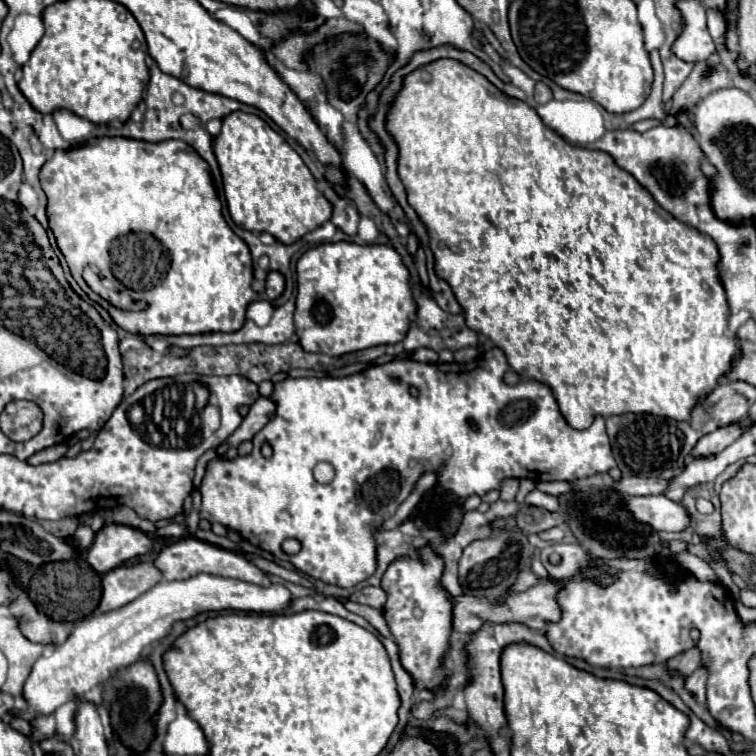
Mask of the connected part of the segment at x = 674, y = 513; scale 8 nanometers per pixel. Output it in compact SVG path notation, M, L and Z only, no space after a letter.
M645 495L645 497L629 497L623 501L627 511L633 515L633 519L637 523L649 525L655 531L683 531L689 525L689 515L685 511L683 505L677 505L673 501L669 501L665 495Z

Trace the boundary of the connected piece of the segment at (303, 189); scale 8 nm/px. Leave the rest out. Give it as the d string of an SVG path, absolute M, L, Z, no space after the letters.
M243 111L223 117L223 129L215 137L213 151L219 161L223 185L227 185L227 209L235 225L253 233L271 233L277 241L289 245L331 219L333 205L317 189L315 177L307 169L299 153L293 151L289 143L277 131L273 131L261 117Z

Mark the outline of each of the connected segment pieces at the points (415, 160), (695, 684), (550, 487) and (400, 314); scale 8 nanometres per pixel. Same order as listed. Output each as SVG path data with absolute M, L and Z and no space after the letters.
M439 59L427 65L427 69L433 75L431 83L423 83L419 71L405 79L405 87L397 95L387 117L387 129L399 143L399 177L407 189L409 205L419 213L429 229L431 249L435 253L435 271L451 285L465 311L469 327L487 335L499 349L503 349L509 367L517 375L547 385L557 399L561 415L573 429L587 429L595 417L625 413L647 413L675 421L689 421L693 407L721 383L741 355L737 337L725 335L729 303L719 275L721 257L713 241L661 209L653 197L629 173L619 169L607 153L569 145L561 135L543 125L535 109L519 99L503 95L477 71L451 59Z
M701 667L685 679L685 689L695 697L699 705L705 705L705 683L707 683L707 673Z
M539 481L539 483L537 483L537 489L543 491L543 493L549 493L549 495L553 495L553 497L559 497L559 495L571 493L571 491L573 491L573 485L567 483L567 481L551 481L551 483Z
M351 241L321 243L311 247L297 261L297 301L295 301L295 333L309 353L345 355L375 345L395 345L405 339L411 317L417 313L413 281L399 251L387 243L357 245Z

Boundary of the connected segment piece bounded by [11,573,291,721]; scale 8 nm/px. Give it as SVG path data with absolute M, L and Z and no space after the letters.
M197 575L191 577L189 581L161 581L161 585L155 585L153 589L149 589L149 593L143 593L141 597L137 597L137 601L131 601L129 605L113 611L113 613L103 613L103 615L91 615L91 619L81 621L75 631L71 633L71 637L53 649L53 653L45 653L41 655L33 669L31 675L25 681L23 687L23 699L25 699L25 709L13 709L11 715L13 717L21 717L27 721L33 721L41 715L51 715L57 707L61 707L63 703L71 701L73 695L85 695L91 687L103 683L105 679L109 679L117 669L131 665L133 661L137 661L151 645L155 645L157 641L165 639L173 625L177 621L187 621L197 617L199 613L207 613L207 611L225 611L225 609L233 609L233 611L251 611L251 613L275 613L285 609L291 603L291 593L287 587L283 585L269 585L269 587L261 587L261 585L253 585L253 583L245 583L245 581L237 581L237 579L225 579L225 577L213 577L213 575Z

